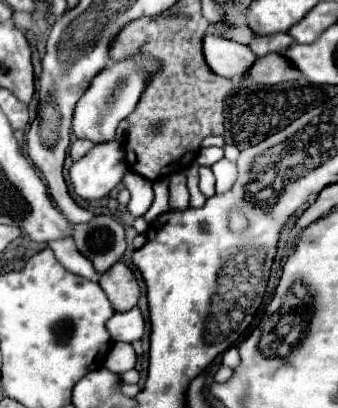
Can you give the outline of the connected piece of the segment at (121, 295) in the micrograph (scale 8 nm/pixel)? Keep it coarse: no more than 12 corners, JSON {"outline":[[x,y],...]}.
{"outline":[[116,262],[100,276],[116,312],[134,308],[140,286],[130,266]]}

